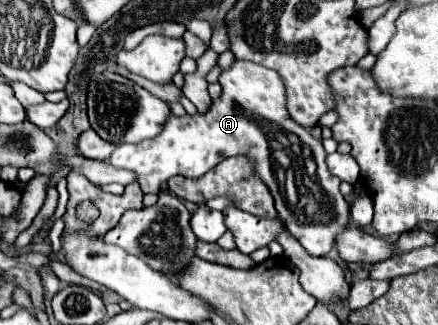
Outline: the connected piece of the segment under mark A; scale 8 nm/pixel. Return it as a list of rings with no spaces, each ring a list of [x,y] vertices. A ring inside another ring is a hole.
[[[236,61],[232,69],[228,69],[228,71],[224,71],[224,73],[220,75],[220,85],[222,85],[222,95],[220,95],[218,99],[214,99],[212,107],[210,107],[210,109],[208,109],[206,113],[202,113],[202,115],[200,115],[200,113],[196,113],[196,115],[182,115],[182,117],[176,117],[176,115],[172,115],[172,113],[170,113],[170,115],[168,115],[168,119],[166,119],[166,123],[164,123],[164,129],[162,129],[162,133],[160,133],[160,135],[156,135],[154,139],[146,139],[146,141],[140,141],[140,143],[124,143],[124,145],[118,145],[118,147],[116,147],[116,151],[112,153],[112,157],[110,157],[108,161],[110,161],[110,163],[112,163],[114,167],[122,167],[122,169],[128,169],[128,171],[134,171],[134,173],[138,175],[138,183],[140,183],[140,187],[142,187],[142,191],[144,191],[144,193],[156,193],[156,187],[158,187],[160,183],[168,181],[168,179],[170,179],[170,177],[174,177],[174,175],[182,175],[182,177],[202,177],[202,175],[204,175],[206,171],[210,171],[212,167],[216,167],[216,165],[218,165],[220,161],[224,161],[224,159],[228,159],[228,157],[238,157],[238,155],[242,155],[242,157],[246,157],[246,159],[248,159],[248,161],[252,163],[252,167],[254,167],[254,173],[256,173],[256,175],[258,175],[258,177],[260,177],[260,179],[264,181],[264,185],[266,185],[266,187],[270,189],[270,193],[272,193],[272,197],[274,197],[274,205],[276,205],[276,211],[278,211],[278,217],[280,217],[280,219],[284,221],[286,229],[288,229],[288,231],[290,231],[290,233],[292,233],[292,235],[294,235],[294,237],[296,237],[296,239],[300,241],[300,245],[302,245],[302,247],[304,247],[304,249],[306,249],[306,251],[308,251],[310,255],[314,255],[314,257],[322,257],[322,255],[326,255],[326,253],[328,253],[328,251],[330,251],[330,249],[334,247],[334,237],[336,237],[336,233],[340,233],[340,231],[342,231],[342,229],[344,229],[344,227],[348,225],[348,217],[350,217],[350,209],[348,209],[348,203],[344,201],[344,197],[342,197],[342,193],[340,193],[340,179],[338,179],[338,177],[334,177],[334,175],[330,173],[328,165],[326,165],[326,151],[324,151],[324,147],[322,147],[322,141],[320,141],[320,139],[316,139],[316,137],[312,137],[312,135],[310,135],[310,129],[308,129],[308,127],[304,127],[304,125],[296,123],[296,121],[294,121],[294,119],[290,117],[290,113],[288,113],[288,107],[286,107],[286,85],[284,85],[282,77],[280,77],[280,75],[278,75],[276,71],[272,71],[272,69],[268,69],[268,67],[262,67],[262,65],[256,65],[256,63],[250,63],[250,61]],[[270,137],[276,137],[280,145],[276,145],[276,143],[270,143]],[[272,145],[276,145],[278,149],[284,149],[284,151],[282,151],[282,153],[284,153],[284,163],[278,163],[278,159],[282,159],[282,155],[280,155],[280,157],[278,157],[278,153],[276,153],[276,155],[272,155]]]

